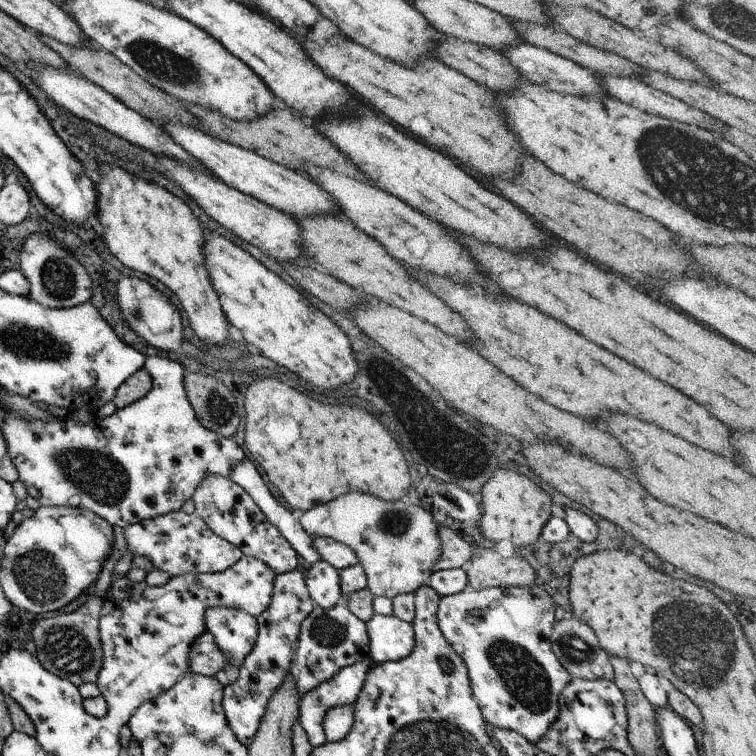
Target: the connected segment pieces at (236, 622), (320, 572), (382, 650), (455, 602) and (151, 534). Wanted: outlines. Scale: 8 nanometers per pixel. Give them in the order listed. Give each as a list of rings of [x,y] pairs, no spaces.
[[[217,607],[205,610],[204,625],[228,662],[224,669],[214,674],[224,687],[237,678],[238,668],[252,649],[257,636],[256,620],[240,608]]]
[[[317,561],[307,566],[304,578],[308,595],[324,609],[331,608],[341,602],[341,589],[338,571],[325,561]]]
[[[374,614],[366,623],[370,659],[373,664],[398,661],[414,647],[412,624],[395,615]]]
[[[491,587],[473,591],[467,588],[438,600],[436,619],[444,639],[465,665],[472,695],[488,727],[507,729],[535,745],[556,721],[558,696],[570,681],[570,674],[551,650],[553,611],[556,604],[543,589],[526,587]]]
[[[181,509],[167,513],[166,515],[130,524],[123,528],[123,532],[127,551],[131,551],[134,556],[147,556],[154,569],[161,569],[170,576],[189,573],[218,573],[233,566],[242,555],[239,548],[233,546],[230,542],[219,538],[216,534],[213,534],[197,515],[194,513],[191,513],[190,515],[185,514],[184,512],[181,512]]]

